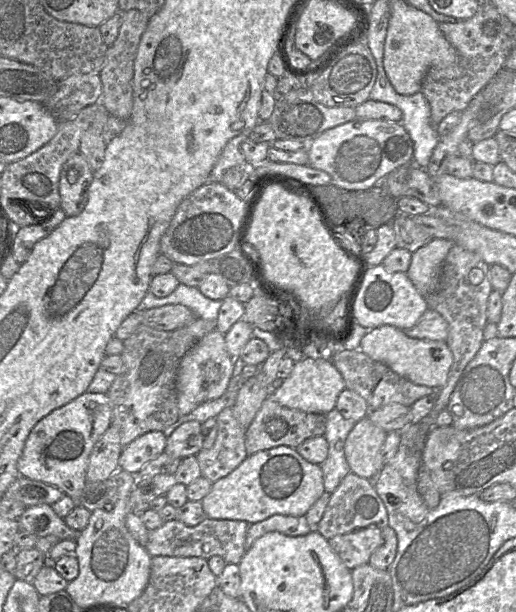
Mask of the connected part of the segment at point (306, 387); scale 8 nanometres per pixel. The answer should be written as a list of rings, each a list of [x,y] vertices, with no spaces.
[[[304,358],[295,363],[291,374],[269,397],[283,407],[326,415],[335,408],[337,398],[345,388],[341,374],[331,360]]]

